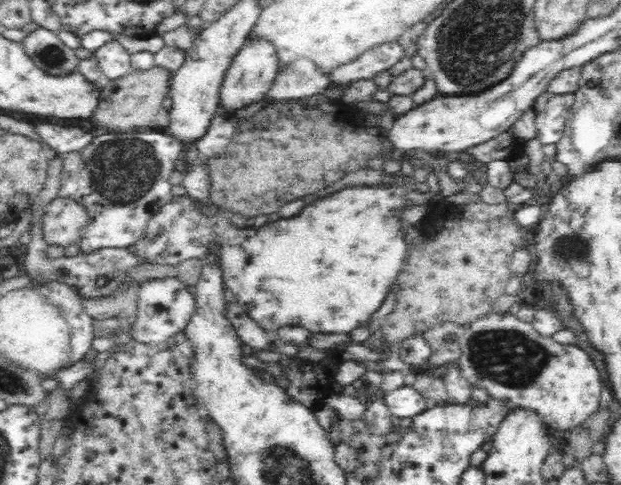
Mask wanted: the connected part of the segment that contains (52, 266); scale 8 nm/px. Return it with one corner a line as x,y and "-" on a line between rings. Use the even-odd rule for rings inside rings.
53,156
49,161
48,173
45,178
45,189
41,190
37,199
31,202
28,207
32,211
31,224
30,224
30,242
26,245
27,251
23,259
24,269
27,273
42,273
47,275
48,279
54,279
55,281
62,281
67,285
72,285
78,290
78,293
83,297
97,298
108,296
113,293
125,281
131,281
128,277
130,269
136,268
141,264
147,262
145,258
137,256
133,250
129,248
115,248
109,247
99,249
97,252
79,253
74,257
63,256
60,259
51,259
47,255
49,245
47,241
43,239
43,233
41,231
41,219
43,219
44,208
53,199
58,198
58,192
61,188
60,173
62,172
62,160
63,157

